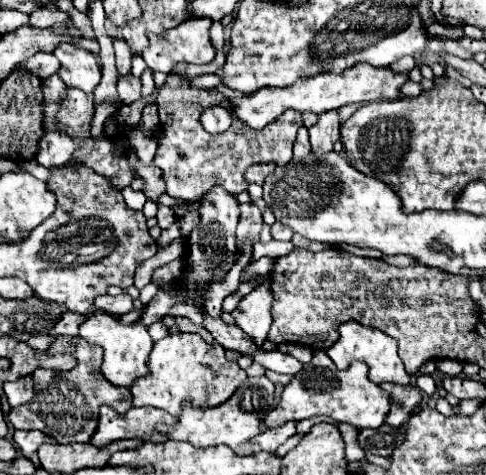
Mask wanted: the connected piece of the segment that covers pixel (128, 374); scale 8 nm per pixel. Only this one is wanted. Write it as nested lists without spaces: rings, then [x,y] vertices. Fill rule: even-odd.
[[[94,312],[88,320],[80,326],[80,336],[92,344],[104,348],[104,362],[102,374],[114,386],[132,386],[132,382],[148,372],[148,354],[152,350],[152,338],[148,334],[148,326],[140,322],[122,324],[118,316],[108,316],[106,312]]]

